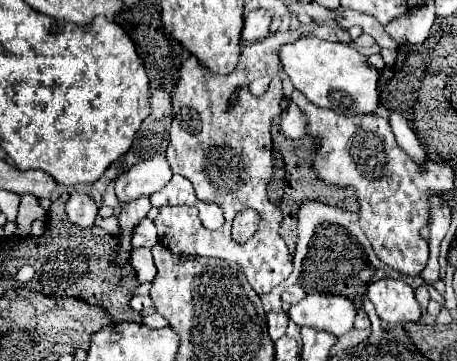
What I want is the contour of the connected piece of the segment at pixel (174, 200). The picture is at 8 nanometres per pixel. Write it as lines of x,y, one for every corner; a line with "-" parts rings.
173,175
173,179
165,185
163,191
157,191
151,199
153,207
165,207
165,205
195,205
197,197
193,191
193,185
183,175

